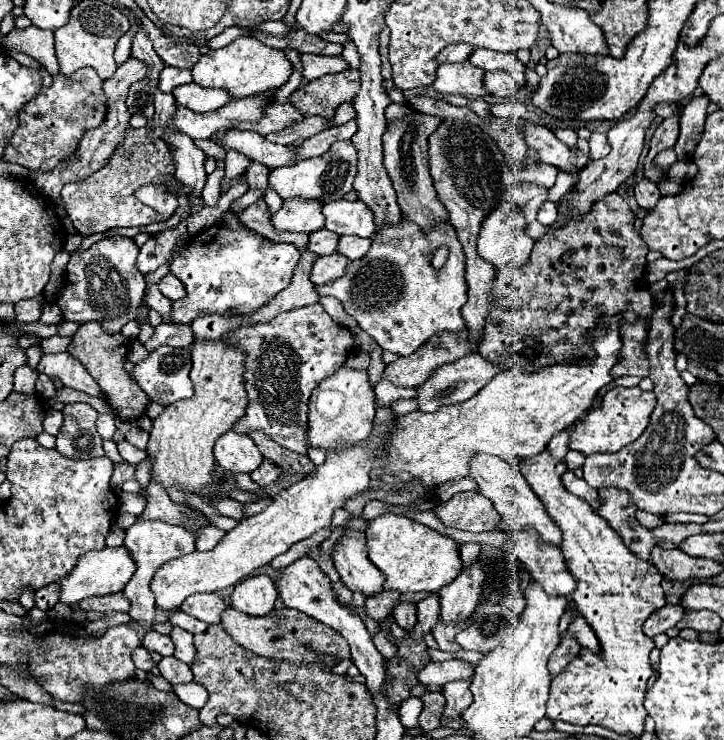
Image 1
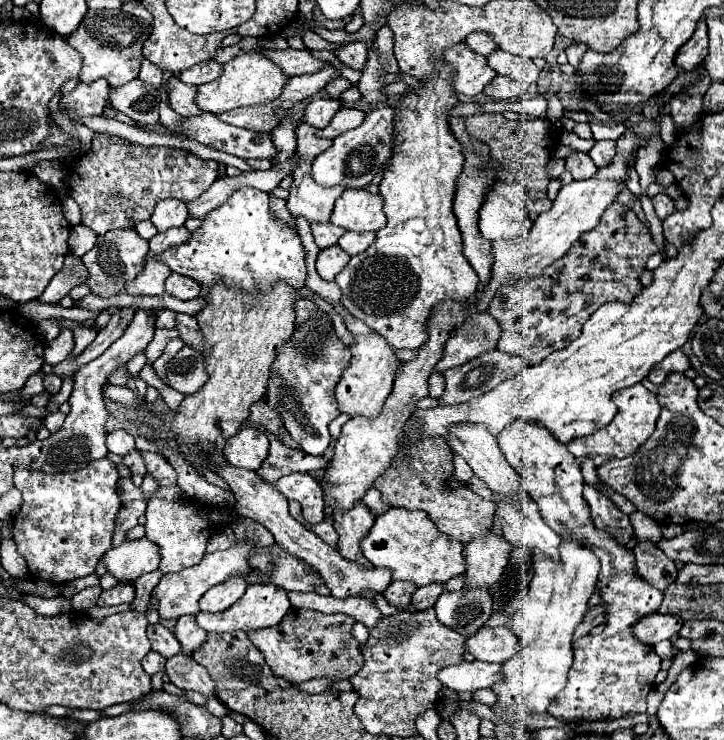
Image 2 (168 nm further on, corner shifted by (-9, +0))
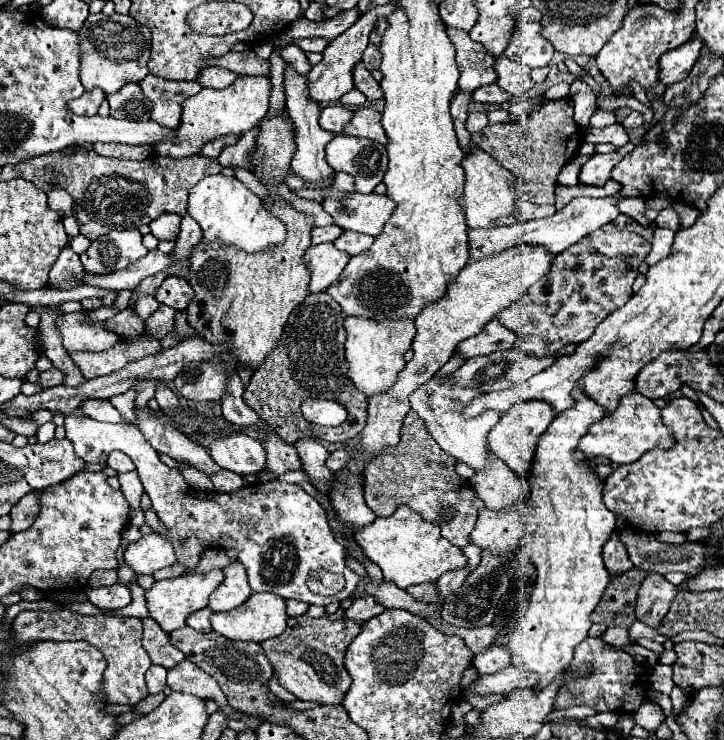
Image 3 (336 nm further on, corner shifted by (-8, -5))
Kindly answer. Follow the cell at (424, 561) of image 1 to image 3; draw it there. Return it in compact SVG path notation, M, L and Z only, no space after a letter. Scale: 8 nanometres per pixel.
M397 507L397 511L389 517L377 517L371 525L367 525L367 529L355 533L355 541L363 553L381 567L383 579L393 581L401 589L419 583L435 583L443 573L457 571L467 565L463 551L445 541L435 525L421 519L421 515L409 507Z

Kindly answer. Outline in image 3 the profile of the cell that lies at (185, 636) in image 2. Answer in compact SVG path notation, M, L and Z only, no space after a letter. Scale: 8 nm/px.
M199 609L199 611L191 613L191 615L185 619L185 623L187 623L189 627L193 627L193 629L201 631L201 633L209 633L209 631L211 631L209 615L211 615L211 611L209 611L209 609Z

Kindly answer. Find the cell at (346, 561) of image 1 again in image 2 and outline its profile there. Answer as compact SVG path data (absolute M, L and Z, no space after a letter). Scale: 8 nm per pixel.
M358 502L354 504L354 508L350 508L350 512L338 512L338 516L332 518L334 518L334 528L340 536L338 552L346 560L356 560L360 564L370 566L370 562L362 556L362 548L360 548L360 540L368 534L368 530L374 524L374 514L370 512L370 508Z

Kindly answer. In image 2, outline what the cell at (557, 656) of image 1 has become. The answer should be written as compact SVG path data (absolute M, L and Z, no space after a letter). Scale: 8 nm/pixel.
M600 602L600 604L592 606L592 608L586 612L586 616L584 616L582 624L580 624L580 626L576 628L576 632L574 632L574 638L586 636L594 626L604 624L604 622L606 622L606 612L602 612L602 602Z

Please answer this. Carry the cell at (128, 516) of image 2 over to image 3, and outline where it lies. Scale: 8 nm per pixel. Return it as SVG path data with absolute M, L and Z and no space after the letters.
M127 471L127 473L121 473L117 475L119 483L121 483L121 491L129 503L131 509L141 509L139 501L141 501L141 495L143 495L143 485L139 481L139 475L137 471Z

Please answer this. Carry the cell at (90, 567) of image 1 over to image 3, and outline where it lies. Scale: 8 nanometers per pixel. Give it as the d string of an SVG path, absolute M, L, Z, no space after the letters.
M157 533L143 535L125 549L125 563L135 571L135 575L153 575L175 561L173 545L169 545L169 541Z

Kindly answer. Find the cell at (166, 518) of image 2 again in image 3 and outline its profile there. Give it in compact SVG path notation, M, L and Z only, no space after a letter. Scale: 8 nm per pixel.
M65 417L65 429L67 437L75 445L75 453L87 461L87 463L105 463L107 455L115 449L127 453L137 471L139 479L145 487L145 493L151 497L151 505L159 517L159 521L165 525L163 537L173 545L177 563L185 565L187 571L195 569L200 560L201 551L209 547L223 547L223 549L237 549L237 559L245 565L249 575L249 585L253 591L261 593L275 593L283 599L297 599L305 601L309 605L329 605L333 601L343 601L353 593L359 575L345 567L345 549L333 539L325 509L299 485L285 483L285 481L271 481L271 483L259 483L259 485L247 485L233 493L203 493L191 489L179 469L169 469L161 459L159 453L145 441L137 425L113 425L113 423L101 423L89 417Z

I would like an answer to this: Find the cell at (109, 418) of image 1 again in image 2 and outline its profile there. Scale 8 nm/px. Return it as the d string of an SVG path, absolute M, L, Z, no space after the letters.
M114 430L106 436L106 446L110 452L118 454L118 456L126 456L130 454L136 446L134 446L134 436L130 436L126 430Z

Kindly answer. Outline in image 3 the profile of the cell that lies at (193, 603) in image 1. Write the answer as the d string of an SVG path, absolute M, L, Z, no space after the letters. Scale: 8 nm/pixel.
M239 561L233 563L233 565L227 565L223 569L223 573L225 573L225 581L209 597L209 605L207 607L213 613L231 611L231 609L239 607L243 601L247 601L249 595L253 593L249 583L247 583L245 567Z

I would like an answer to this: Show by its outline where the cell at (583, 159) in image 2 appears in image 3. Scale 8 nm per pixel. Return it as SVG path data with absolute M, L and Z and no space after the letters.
M621 197L621 201L617 201L617 209L629 217L633 217L635 221L639 221L641 225L649 225L647 217L645 217L645 203L643 199L637 197Z

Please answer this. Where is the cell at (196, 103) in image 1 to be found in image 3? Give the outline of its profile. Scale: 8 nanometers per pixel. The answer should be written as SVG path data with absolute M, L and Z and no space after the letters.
M147 75L139 85L145 97L153 101L151 119L169 129L179 127L183 101L201 91L201 85L197 81L165 81L153 75Z

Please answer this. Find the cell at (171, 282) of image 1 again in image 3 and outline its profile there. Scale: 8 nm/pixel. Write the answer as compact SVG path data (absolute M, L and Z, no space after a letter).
M167 277L155 293L155 299L159 303L169 305L177 311L185 311L193 297L195 297L195 291L189 285L189 281L183 279L183 277Z

